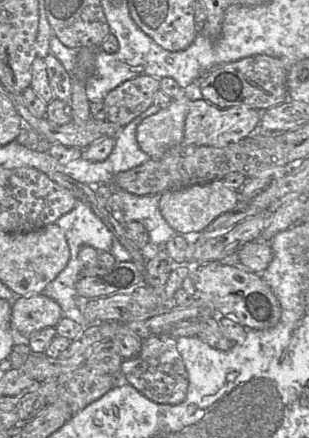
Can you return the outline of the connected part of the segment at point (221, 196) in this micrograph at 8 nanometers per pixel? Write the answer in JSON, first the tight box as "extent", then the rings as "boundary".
{"extent":[159,180,239,234],"boundary":[[[223,180],[193,185],[183,189],[166,190],[160,194],[159,209],[163,218],[178,234],[202,233],[221,214],[232,210],[239,202],[237,190],[228,187]]]}

